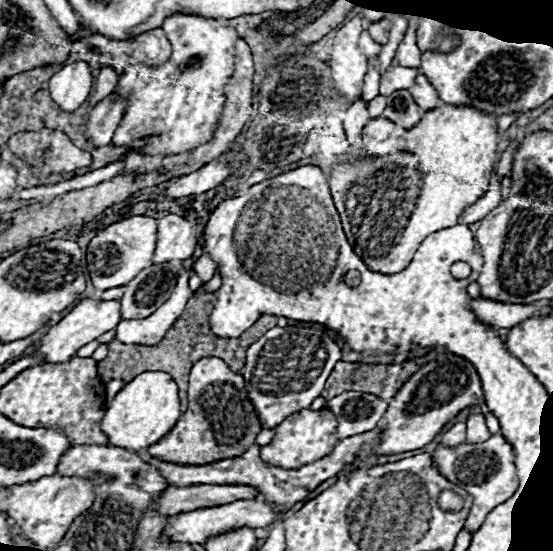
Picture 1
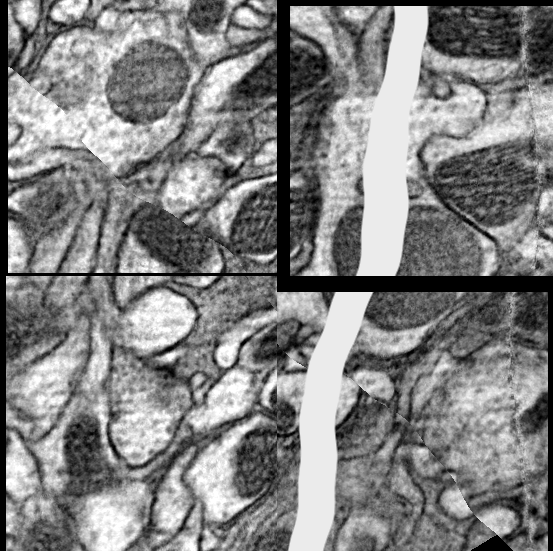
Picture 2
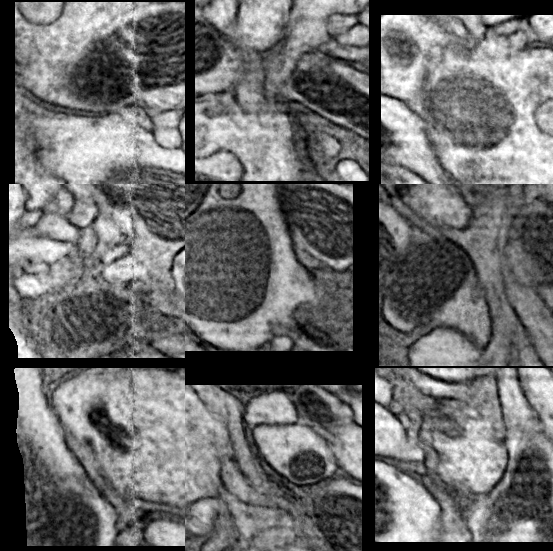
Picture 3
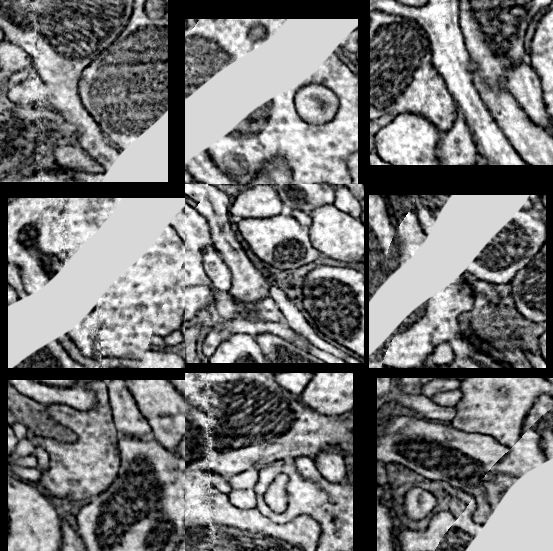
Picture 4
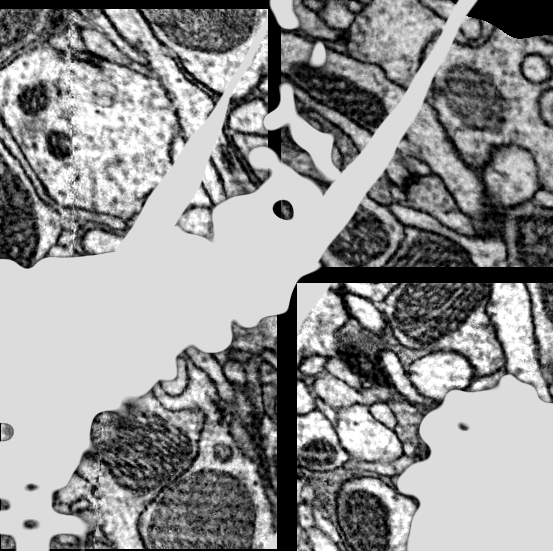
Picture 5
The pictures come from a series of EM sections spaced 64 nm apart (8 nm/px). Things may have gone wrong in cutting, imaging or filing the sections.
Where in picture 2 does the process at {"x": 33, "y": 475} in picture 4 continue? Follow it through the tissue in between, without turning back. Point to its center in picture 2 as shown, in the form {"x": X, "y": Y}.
{"x": 172, "y": 501}

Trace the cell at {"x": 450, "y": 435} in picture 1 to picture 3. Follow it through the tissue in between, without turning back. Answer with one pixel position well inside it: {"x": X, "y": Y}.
{"x": 351, "y": 53}

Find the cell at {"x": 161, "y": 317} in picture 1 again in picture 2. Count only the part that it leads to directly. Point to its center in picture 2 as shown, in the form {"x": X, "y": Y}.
{"x": 229, "y": 344}

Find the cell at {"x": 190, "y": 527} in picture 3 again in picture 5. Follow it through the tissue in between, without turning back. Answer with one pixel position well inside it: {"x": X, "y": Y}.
{"x": 204, "y": 228}

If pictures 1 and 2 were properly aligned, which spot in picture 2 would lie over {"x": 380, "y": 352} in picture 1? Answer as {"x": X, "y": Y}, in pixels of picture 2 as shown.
{"x": 303, "y": 140}

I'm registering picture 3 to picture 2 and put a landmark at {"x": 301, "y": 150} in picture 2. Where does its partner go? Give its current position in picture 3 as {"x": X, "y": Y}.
{"x": 324, "y": 163}

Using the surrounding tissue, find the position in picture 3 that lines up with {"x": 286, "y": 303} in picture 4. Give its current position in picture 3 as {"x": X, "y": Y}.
{"x": 306, "y": 521}

